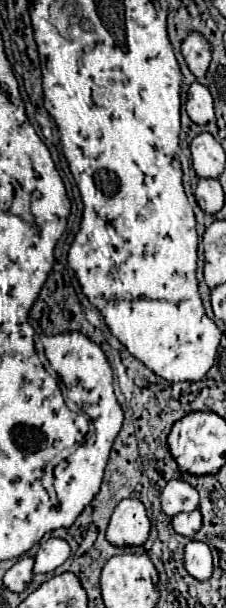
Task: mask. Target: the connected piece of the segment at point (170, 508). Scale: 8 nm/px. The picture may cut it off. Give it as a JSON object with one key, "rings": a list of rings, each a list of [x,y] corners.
{"rings":[[[171,479],[163,493],[161,493],[161,509],[169,515],[175,517],[177,513],[183,511],[193,511],[199,507],[199,493],[185,481],[181,479]]]}

